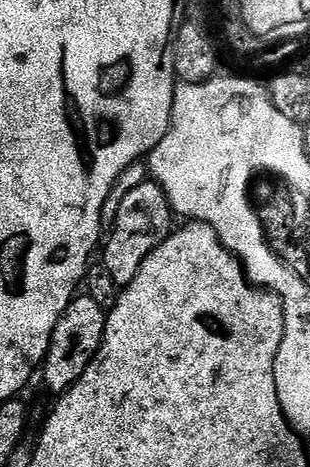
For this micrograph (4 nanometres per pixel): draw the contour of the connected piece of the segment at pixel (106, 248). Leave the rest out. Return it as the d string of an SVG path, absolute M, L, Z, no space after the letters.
M146 181L138 185L138 189L130 189L130 193L122 197L122 205L118 205L118 213L114 216L116 228L109 239L107 236L102 247L103 266L112 274L116 283L127 285L134 281L134 277L138 277L142 261L146 261L148 254L172 234L172 219L174 220L172 202L168 200L163 187L155 181Z

